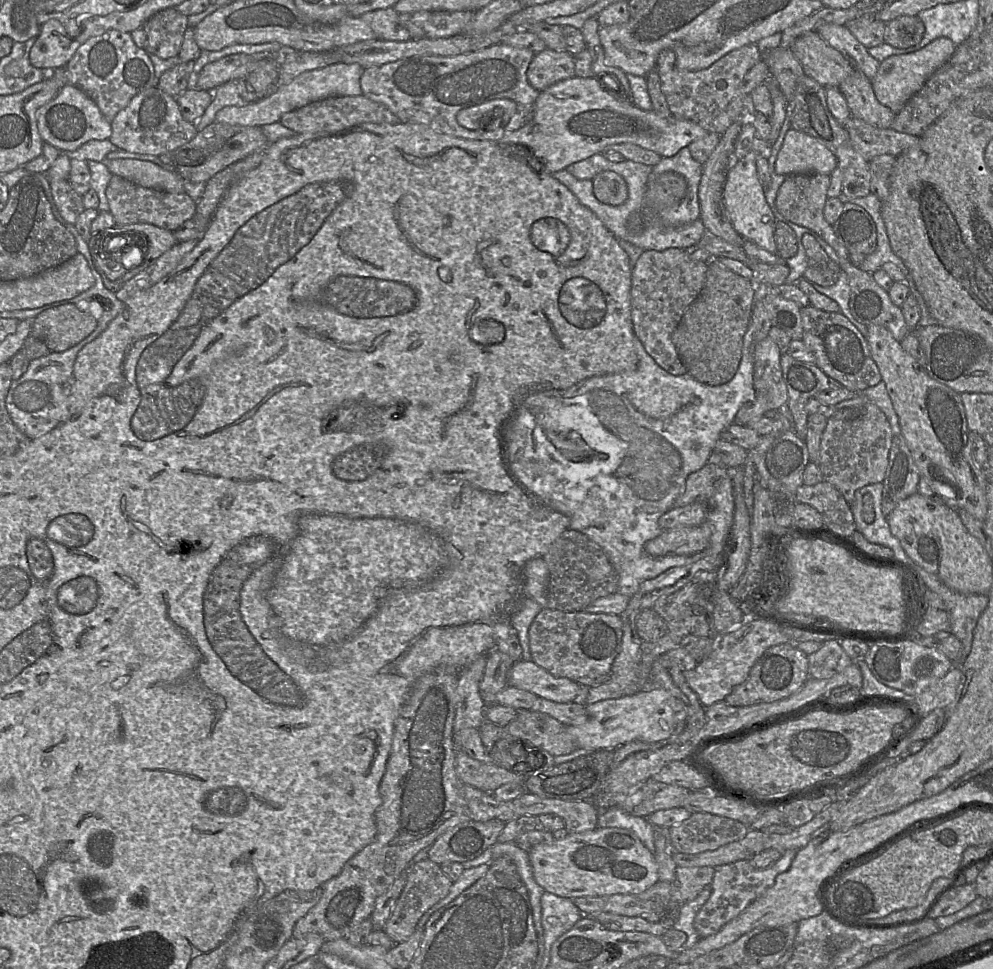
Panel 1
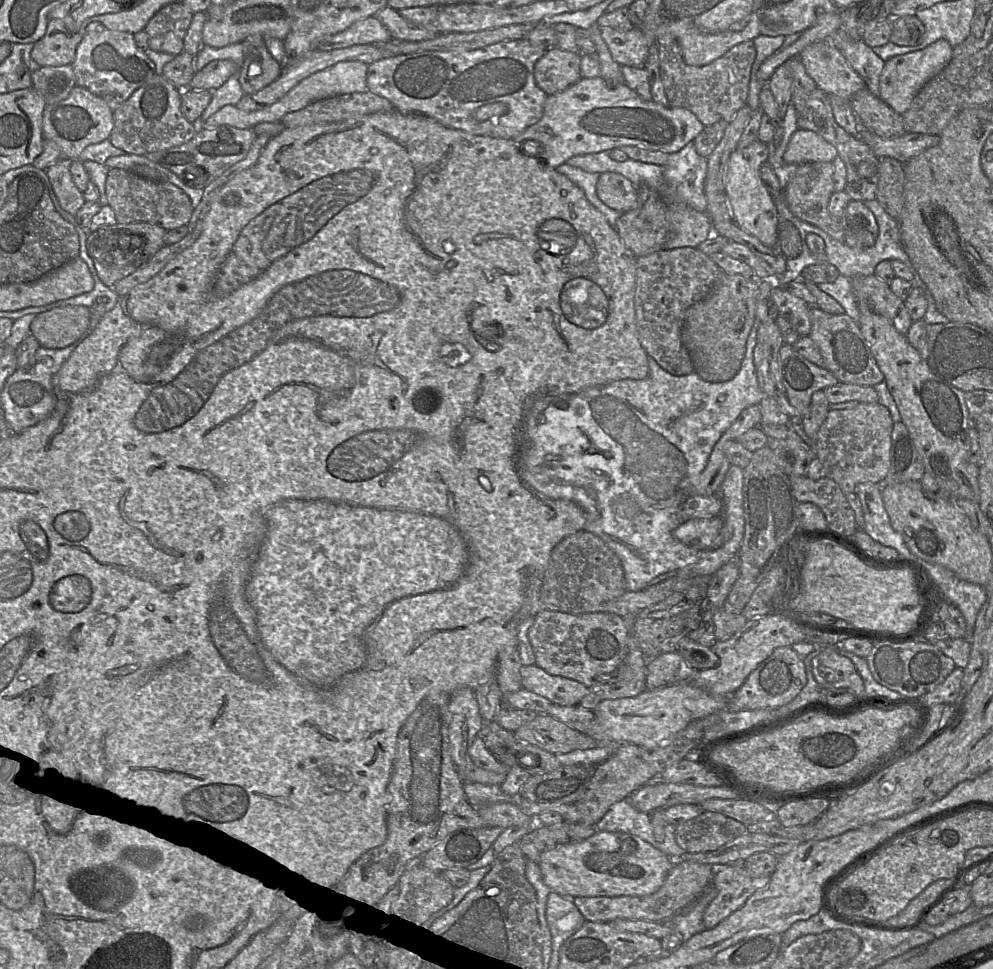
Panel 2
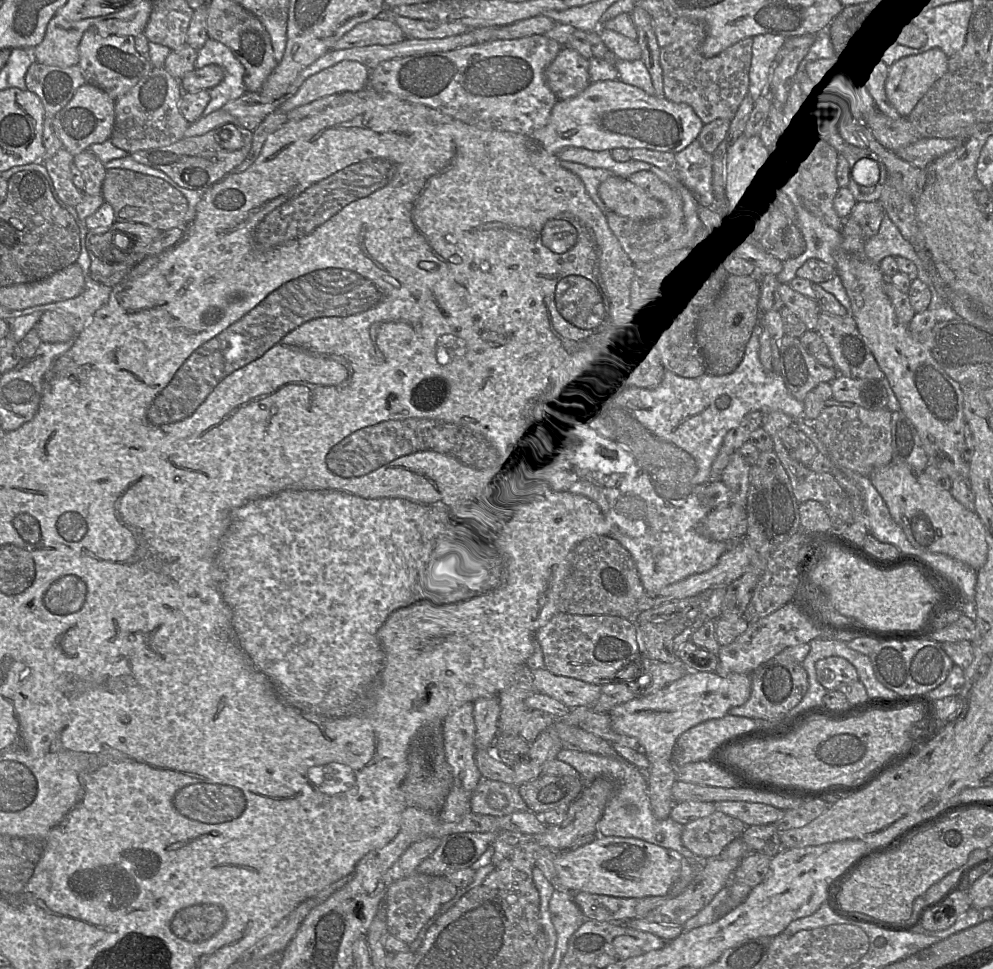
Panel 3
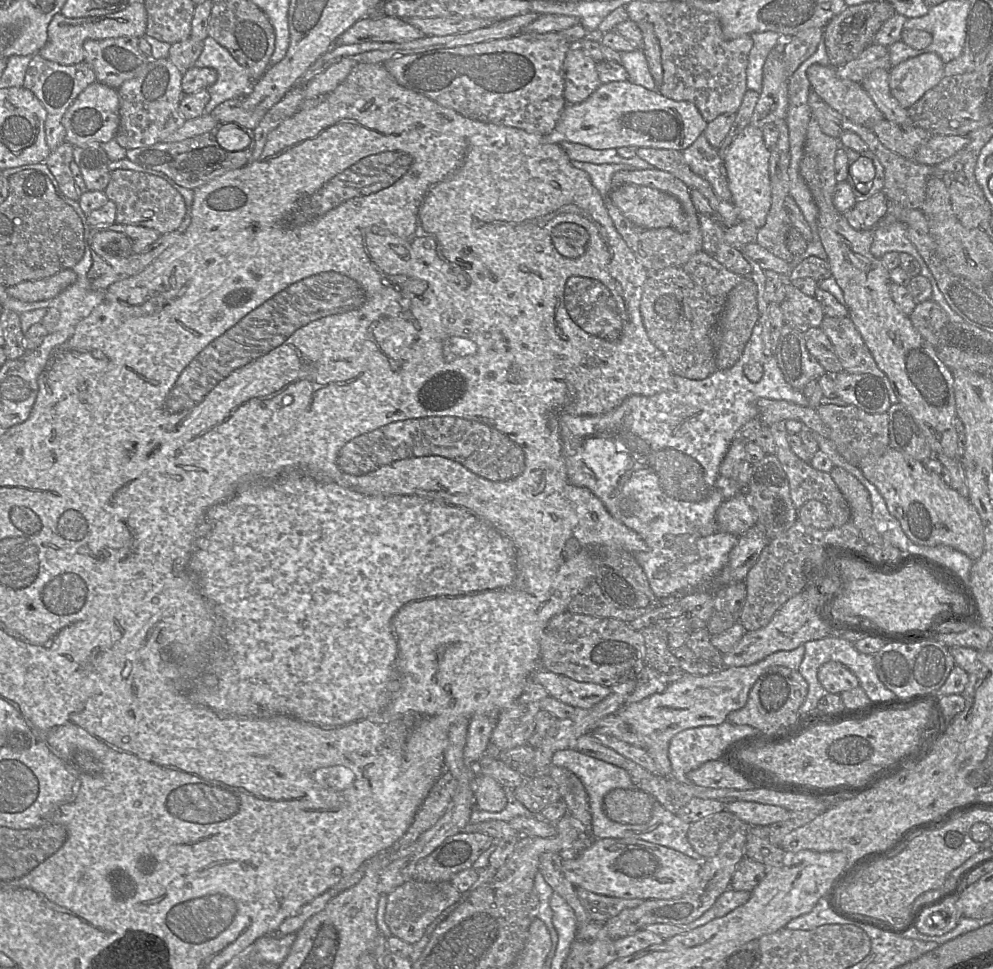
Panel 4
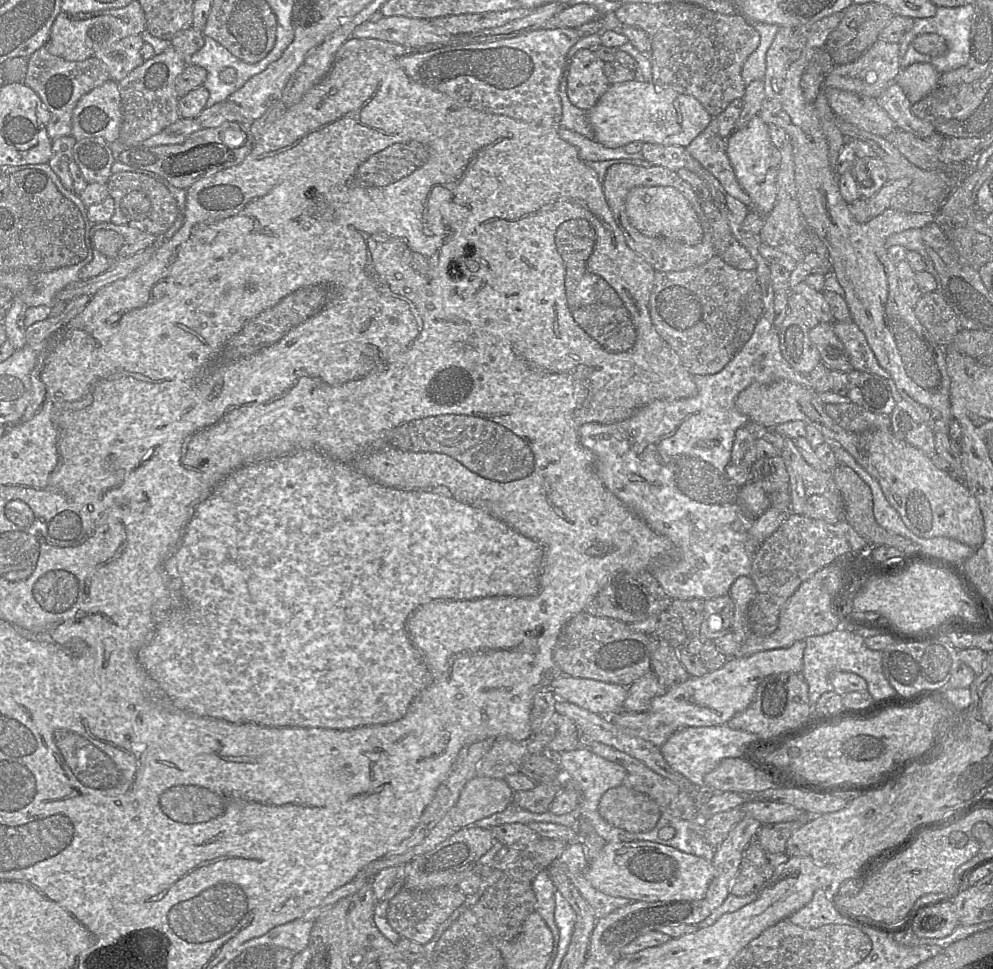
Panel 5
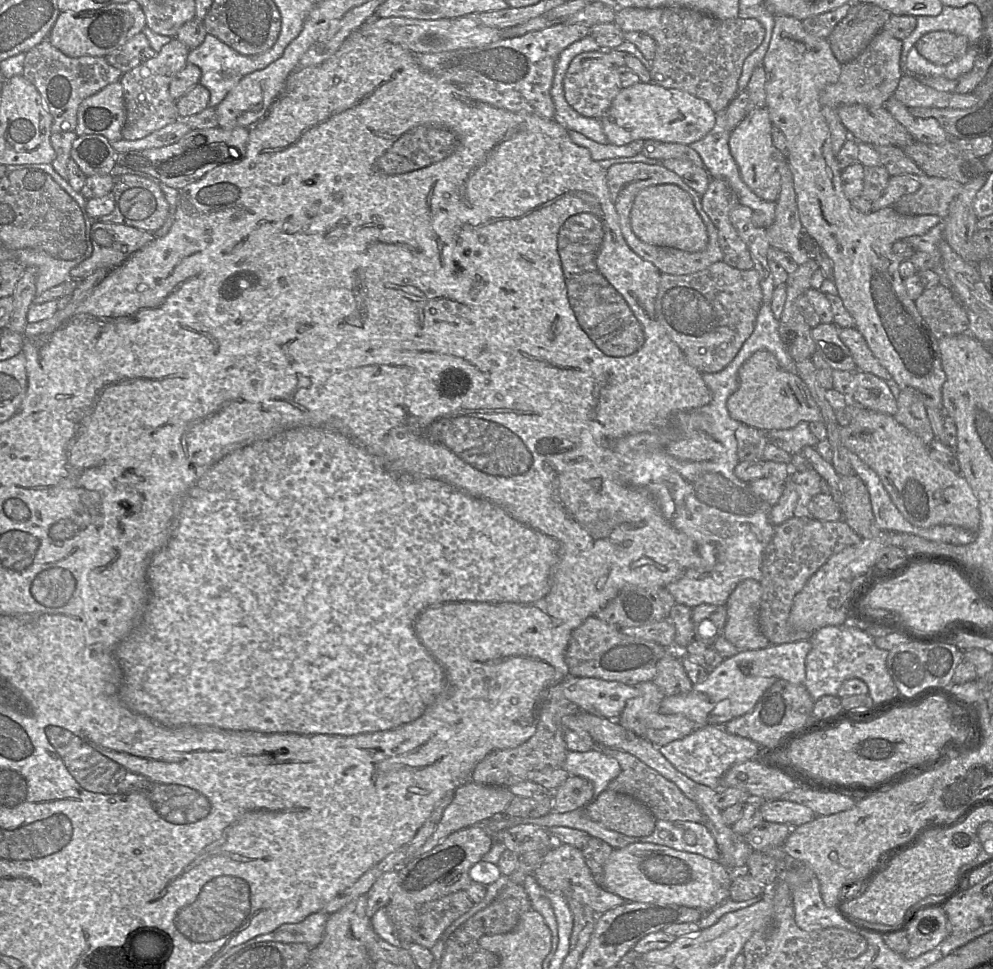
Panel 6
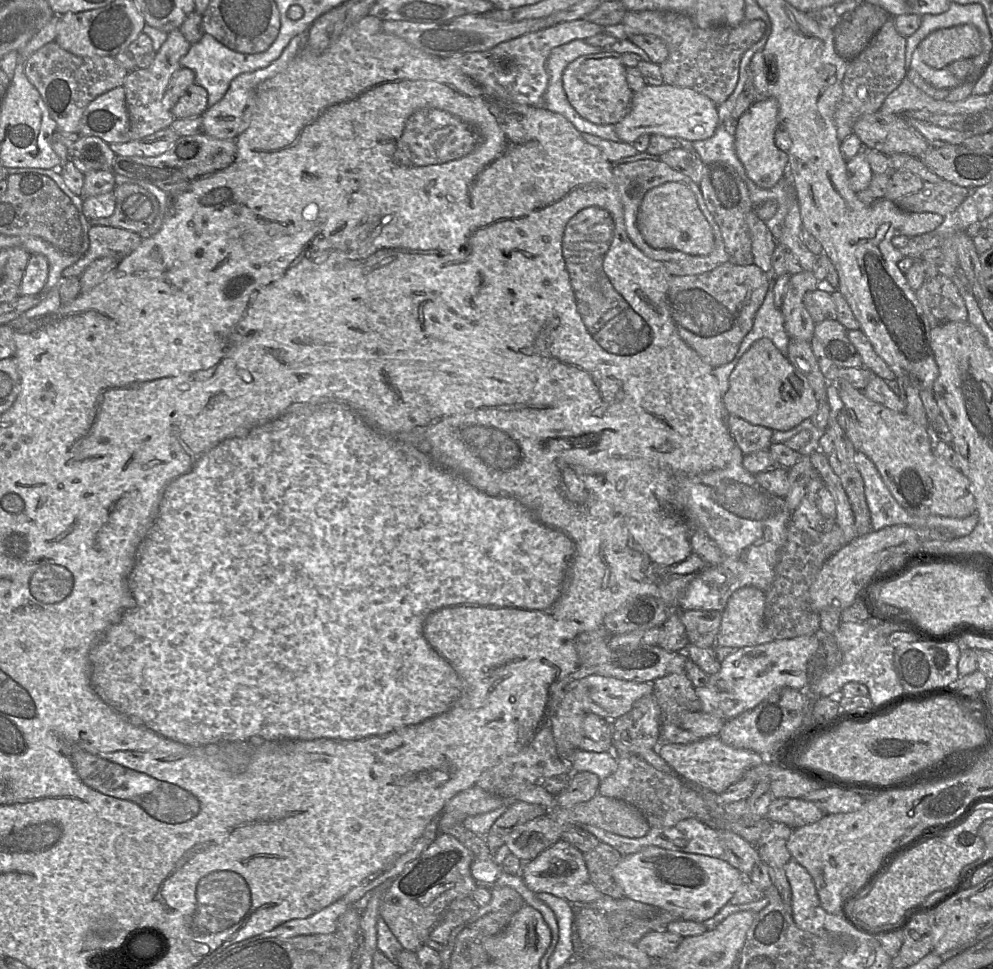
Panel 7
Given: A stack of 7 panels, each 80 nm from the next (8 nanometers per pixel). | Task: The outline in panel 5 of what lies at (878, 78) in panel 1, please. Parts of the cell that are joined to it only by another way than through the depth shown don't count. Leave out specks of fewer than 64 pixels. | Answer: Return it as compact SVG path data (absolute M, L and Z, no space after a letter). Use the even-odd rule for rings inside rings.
M916 62L902 68L894 82L914 104L938 87L939 75L930 63Z

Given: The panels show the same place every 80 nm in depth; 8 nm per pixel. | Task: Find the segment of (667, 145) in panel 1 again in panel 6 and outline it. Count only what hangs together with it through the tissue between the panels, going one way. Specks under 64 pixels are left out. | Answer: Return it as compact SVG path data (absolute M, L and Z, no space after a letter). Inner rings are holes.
M638 82L622 88L599 120L610 144L657 140L690 145L710 132L716 122L716 113L707 102L686 91Z

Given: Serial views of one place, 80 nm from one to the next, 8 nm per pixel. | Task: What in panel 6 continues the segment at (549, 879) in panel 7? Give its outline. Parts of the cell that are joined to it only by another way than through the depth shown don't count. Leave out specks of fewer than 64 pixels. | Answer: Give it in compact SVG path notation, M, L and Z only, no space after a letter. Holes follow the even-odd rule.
M556 843L550 848L533 875L537 883L546 891L560 893L563 896L575 896L577 900L590 907L596 915L626 903L622 897L607 891L595 882L582 851L569 844Z

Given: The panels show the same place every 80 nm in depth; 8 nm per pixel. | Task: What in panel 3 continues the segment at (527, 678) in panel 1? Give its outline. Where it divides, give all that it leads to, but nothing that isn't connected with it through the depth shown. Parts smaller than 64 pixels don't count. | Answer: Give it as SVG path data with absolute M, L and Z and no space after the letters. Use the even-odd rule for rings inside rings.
M546 668L532 670L532 674L537 693L550 696L570 709L591 705L600 696L600 685L555 675Z

